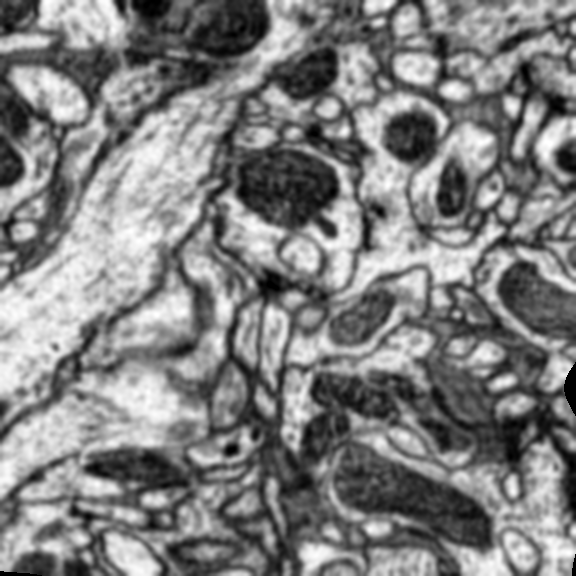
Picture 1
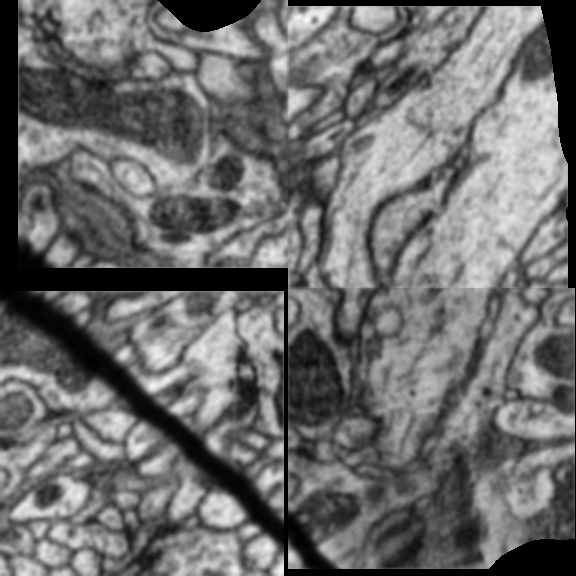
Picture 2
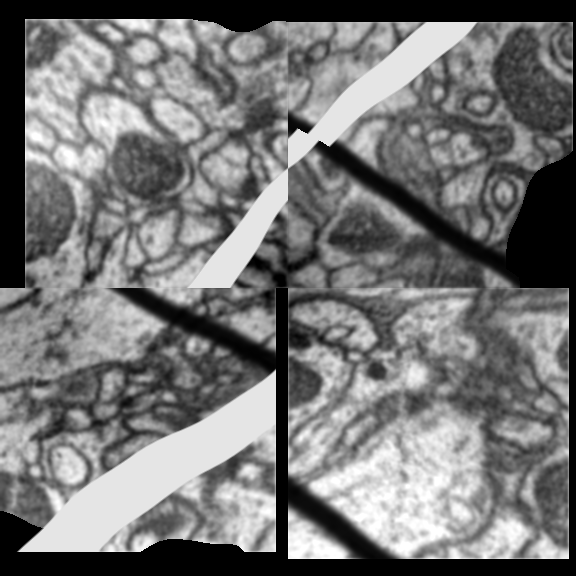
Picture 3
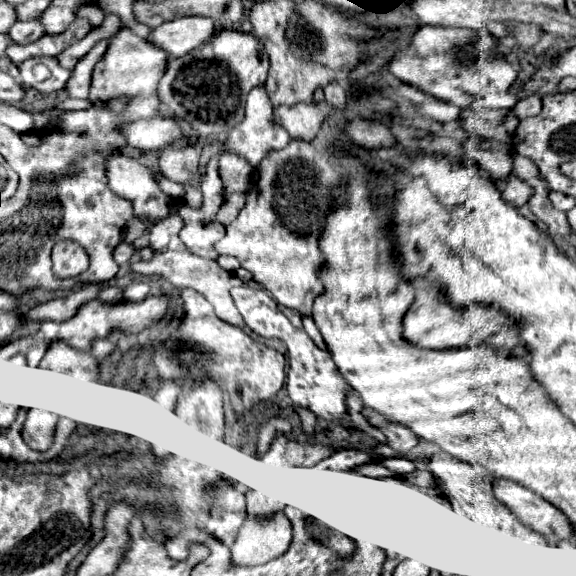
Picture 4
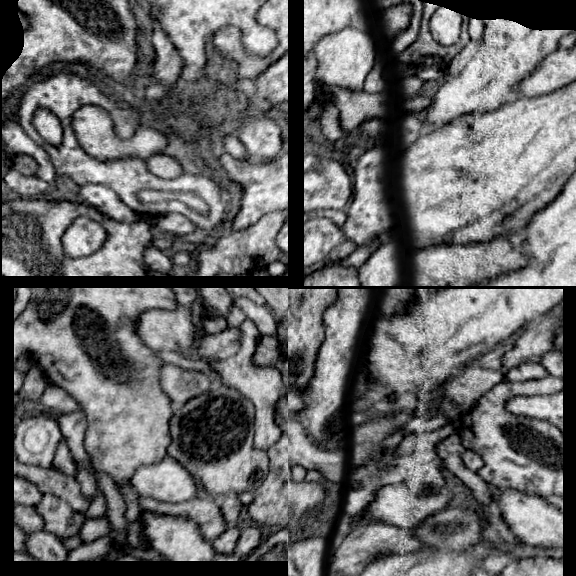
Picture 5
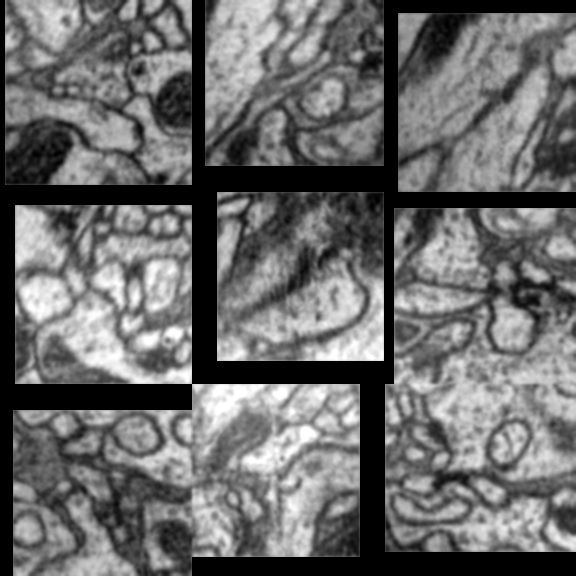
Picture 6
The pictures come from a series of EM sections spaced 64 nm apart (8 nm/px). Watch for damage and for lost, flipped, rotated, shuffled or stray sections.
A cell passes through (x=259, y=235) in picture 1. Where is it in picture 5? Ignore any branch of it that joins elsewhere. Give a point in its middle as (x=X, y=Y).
(x=289, y=348)

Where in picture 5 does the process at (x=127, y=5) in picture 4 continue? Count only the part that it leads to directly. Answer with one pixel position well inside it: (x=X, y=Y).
(x=96, y=528)

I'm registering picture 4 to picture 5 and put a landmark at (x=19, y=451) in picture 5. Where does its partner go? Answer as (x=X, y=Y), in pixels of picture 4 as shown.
(x=25, y=61)

